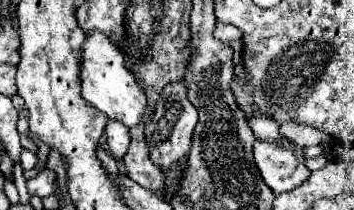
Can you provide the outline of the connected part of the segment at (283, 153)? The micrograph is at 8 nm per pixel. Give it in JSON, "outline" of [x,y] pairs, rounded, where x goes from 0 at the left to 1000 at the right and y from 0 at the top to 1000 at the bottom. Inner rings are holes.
{"outline":[[[720,676],[720,771],[749,876],[777,914],[816,914],[873,848],[873,810],[856,781],[839,705],[794,686]]]}

